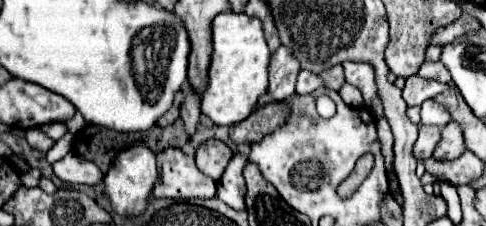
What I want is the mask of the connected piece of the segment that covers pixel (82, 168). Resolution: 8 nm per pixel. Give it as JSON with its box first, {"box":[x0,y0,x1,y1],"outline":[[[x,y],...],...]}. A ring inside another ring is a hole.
{"box":[53,152,103,186],"outline":[[[69,152],[65,158],[57,160],[53,164],[53,172],[55,172],[55,176],[59,180],[63,180],[67,184],[95,186],[95,184],[99,184],[103,180],[101,170],[93,162],[89,162],[89,160],[81,158],[81,156],[75,156],[73,152]]]}

